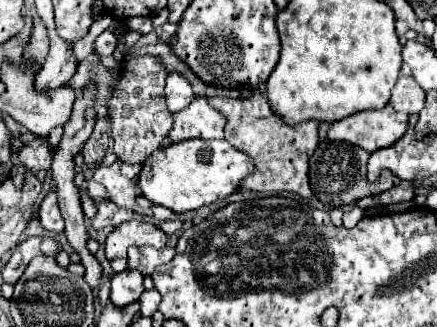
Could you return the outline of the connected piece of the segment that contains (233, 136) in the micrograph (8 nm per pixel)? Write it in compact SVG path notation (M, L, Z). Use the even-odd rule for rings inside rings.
M254 95L252 99L230 99L230 97L208 97L208 103L226 115L228 125L226 125L226 141L250 155L256 163L254 175L242 183L242 189L252 189L252 191L292 191L302 197L310 197L310 183L308 183L308 159L316 151L318 145L318 123L300 123L298 127L286 127L282 119L278 119L272 111L268 101L262 95Z

